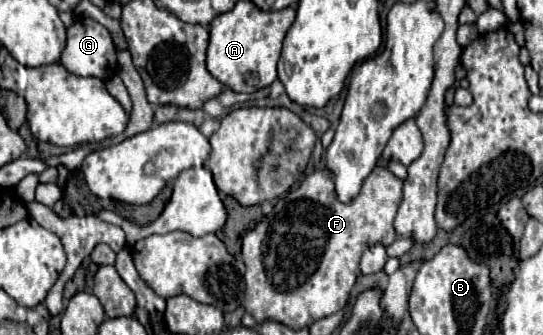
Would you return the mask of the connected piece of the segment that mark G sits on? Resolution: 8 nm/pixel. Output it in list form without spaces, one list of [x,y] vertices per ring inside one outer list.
[[[77,17],[73,25],[67,29],[67,47],[61,53],[61,65],[81,77],[97,77],[101,81],[107,81],[117,75],[117,49],[113,45],[111,33],[97,21],[89,17]]]

